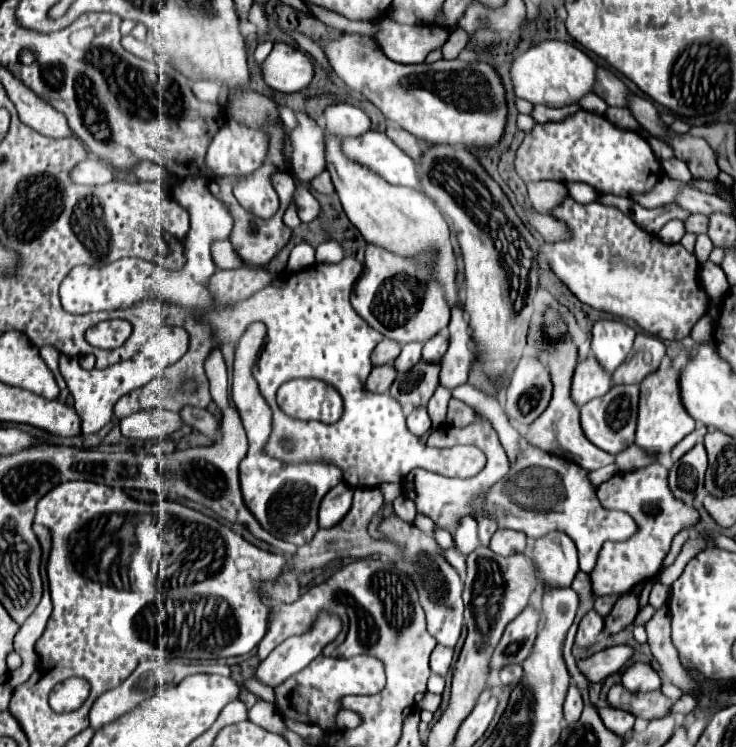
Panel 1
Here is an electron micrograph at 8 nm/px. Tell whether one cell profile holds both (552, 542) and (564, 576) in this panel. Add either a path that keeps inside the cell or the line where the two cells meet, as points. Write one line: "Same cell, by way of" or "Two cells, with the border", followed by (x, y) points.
Same cell, by way of (565, 575)

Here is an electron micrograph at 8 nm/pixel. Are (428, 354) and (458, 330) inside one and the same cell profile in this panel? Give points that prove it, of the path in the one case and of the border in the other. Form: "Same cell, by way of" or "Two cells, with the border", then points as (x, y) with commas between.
Two cells, with the border (439, 364), (441, 357), (445, 355), (449, 346), (449, 336), (447, 329)

